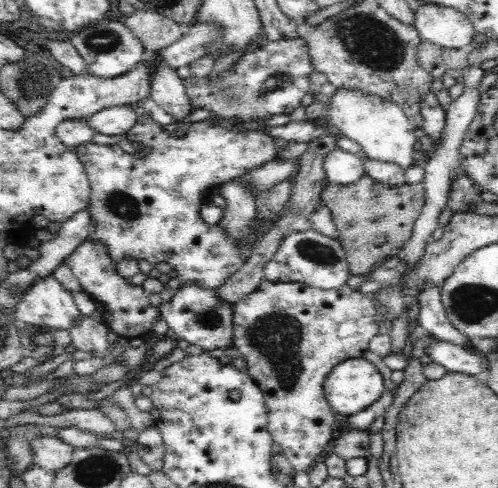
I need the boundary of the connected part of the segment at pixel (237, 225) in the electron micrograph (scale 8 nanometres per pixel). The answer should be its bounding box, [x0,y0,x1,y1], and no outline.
[217,181,257,245]

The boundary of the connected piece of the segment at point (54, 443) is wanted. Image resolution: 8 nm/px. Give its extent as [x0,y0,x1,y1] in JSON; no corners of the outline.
[29,435,75,472]

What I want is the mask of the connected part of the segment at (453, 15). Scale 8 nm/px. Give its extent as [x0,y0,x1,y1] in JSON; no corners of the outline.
[414,4,475,50]

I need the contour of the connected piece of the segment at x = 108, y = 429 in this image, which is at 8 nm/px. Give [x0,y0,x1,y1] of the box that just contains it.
[10,409,122,440]

